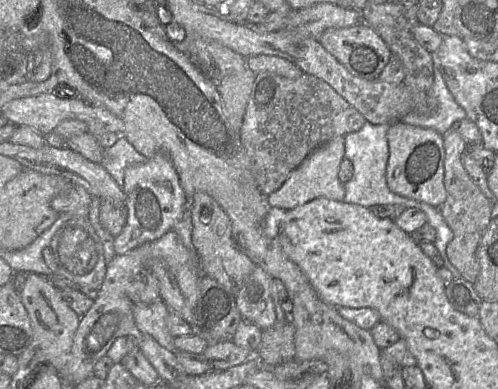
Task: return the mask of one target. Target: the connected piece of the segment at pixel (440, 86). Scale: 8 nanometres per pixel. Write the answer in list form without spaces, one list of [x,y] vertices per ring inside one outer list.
[[[434,56],[432,91],[437,100],[437,109],[428,115],[411,111],[402,117],[404,123],[431,128],[444,135],[455,121],[466,118],[465,110],[455,101],[443,79],[438,61]]]

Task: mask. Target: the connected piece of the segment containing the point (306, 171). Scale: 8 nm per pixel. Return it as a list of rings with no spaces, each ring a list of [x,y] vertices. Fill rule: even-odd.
[[[336,137],[310,153],[309,156],[294,169],[280,189],[268,196],[271,207],[291,210],[316,198],[324,197],[336,201],[344,201],[344,184],[338,178],[341,161],[345,158],[345,138]]]

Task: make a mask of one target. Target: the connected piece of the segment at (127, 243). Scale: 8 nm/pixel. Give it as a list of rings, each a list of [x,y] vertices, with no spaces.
[[[160,151],[145,163],[129,166],[125,170],[126,223],[121,233],[114,237],[115,254],[123,255],[138,246],[153,242],[172,231],[182,219],[187,198],[180,178],[169,156]]]

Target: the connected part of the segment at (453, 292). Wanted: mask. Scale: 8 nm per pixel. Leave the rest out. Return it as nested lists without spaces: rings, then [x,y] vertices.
[[[463,277],[454,278],[445,286],[446,297],[458,311],[470,317],[478,318],[482,299],[473,283]]]

